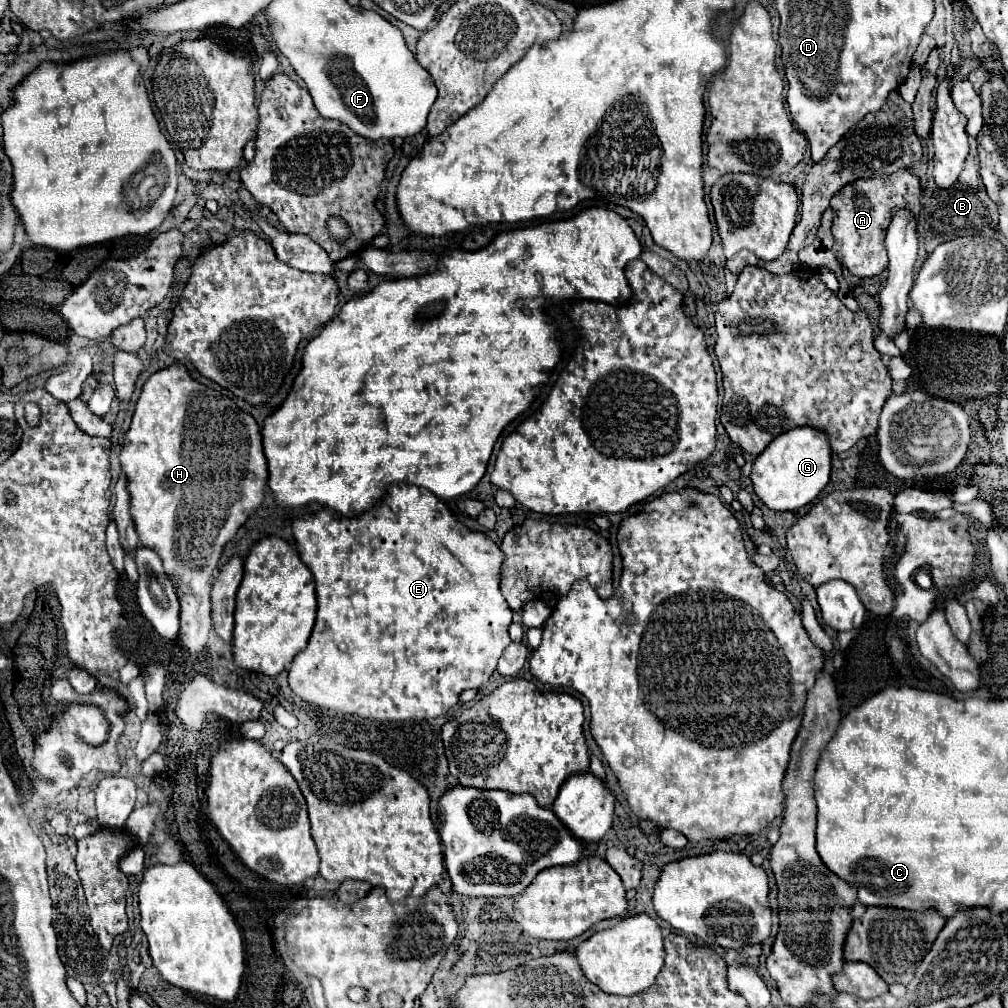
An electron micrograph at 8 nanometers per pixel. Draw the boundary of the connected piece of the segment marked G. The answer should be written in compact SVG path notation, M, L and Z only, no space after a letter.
M799 426L777 436L755 460L751 482L755 494L763 500L765 506L777 512L797 510L805 504L811 504L819 492L827 486L831 472L831 446L823 430L813 430L811 426Z

